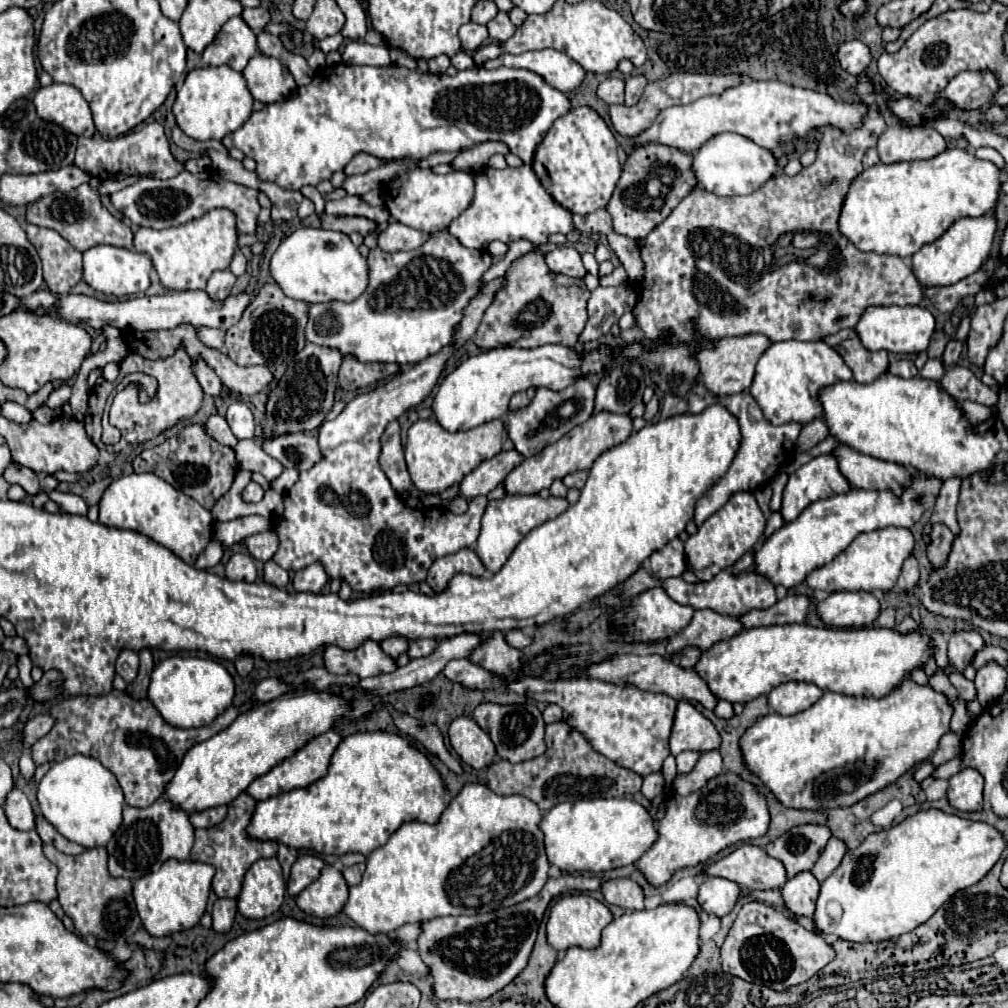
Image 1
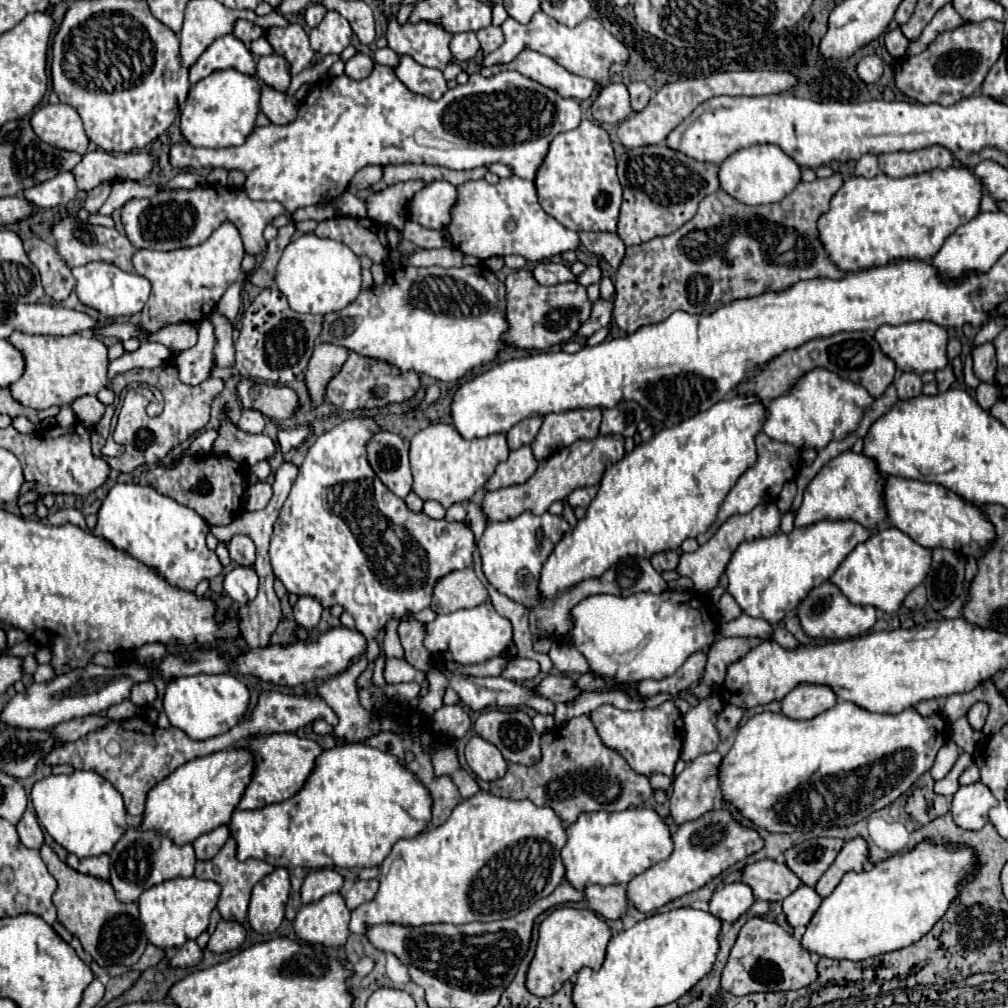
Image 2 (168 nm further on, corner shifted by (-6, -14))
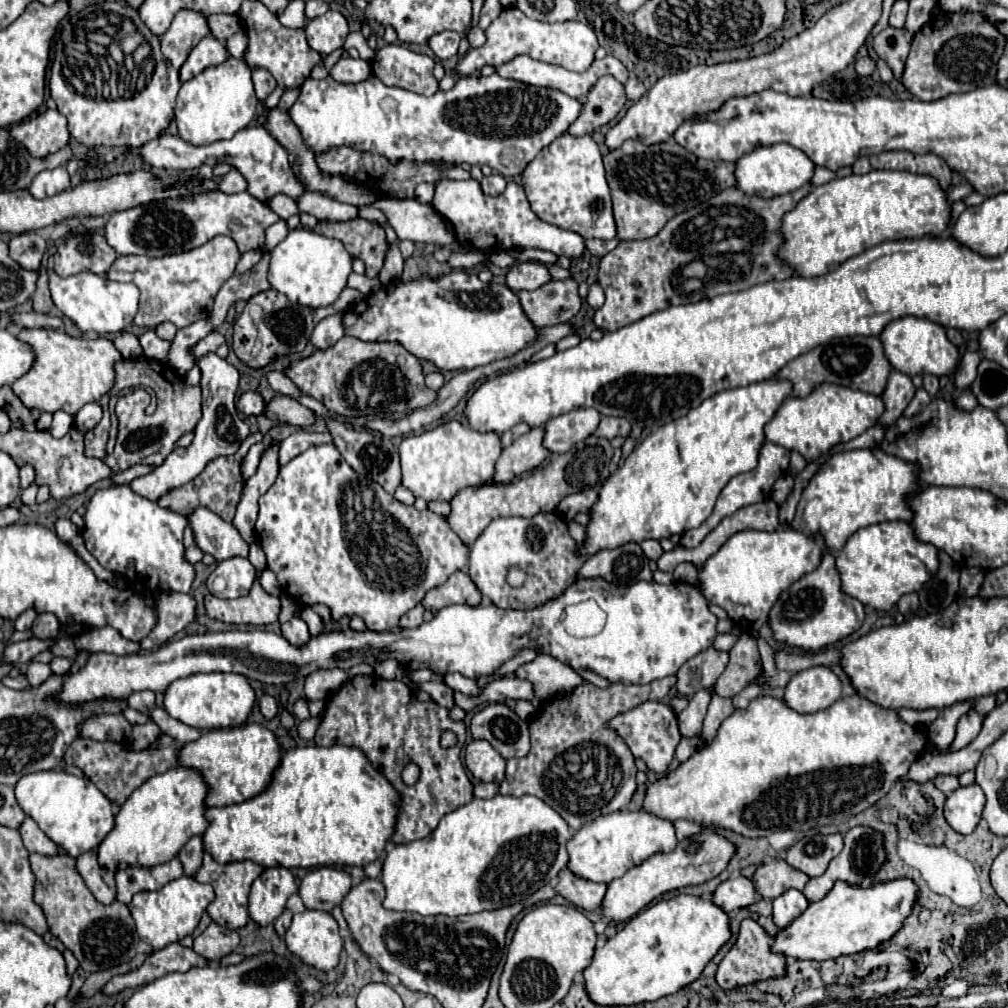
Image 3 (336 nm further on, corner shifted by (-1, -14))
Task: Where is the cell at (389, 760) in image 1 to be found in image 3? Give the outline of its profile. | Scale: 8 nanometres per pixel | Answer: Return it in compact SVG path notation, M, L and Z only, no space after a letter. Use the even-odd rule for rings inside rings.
M294 747L286 749L280 759L280 767L274 769L270 785L256 797L228 805L228 807L208 807L206 819L208 829L202 833L204 851L212 855L214 861L254 861L262 867L320 867L320 865L368 865L376 861L386 843L390 841L396 825L400 795L376 771L366 755L356 747Z

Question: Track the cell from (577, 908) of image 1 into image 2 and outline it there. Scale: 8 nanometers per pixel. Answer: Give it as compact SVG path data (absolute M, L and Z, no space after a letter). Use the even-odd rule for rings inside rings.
M575 907L553 909L539 927L535 959L531 961L531 967L527 971L529 991L539 997L547 997L559 991L561 985L567 979L571 979L579 969L583 967L599 969L605 961L609 939L611 939L609 925L591 909L575 909Z

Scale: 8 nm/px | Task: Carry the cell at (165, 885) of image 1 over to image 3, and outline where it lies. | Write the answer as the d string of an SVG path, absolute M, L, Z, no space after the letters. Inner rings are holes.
M182 875L182 877L166 883L158 891L136 893L128 907L130 907L130 913L136 923L136 931L138 931L140 939L144 943L148 943L154 951L158 951L158 949L190 935L196 929L202 913L206 911L206 907L212 899L214 899L212 885L204 885L204 883L198 883L194 877Z

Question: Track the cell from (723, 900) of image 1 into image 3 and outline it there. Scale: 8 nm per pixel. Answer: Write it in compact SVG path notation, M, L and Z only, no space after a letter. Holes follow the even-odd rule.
M744 875L726 879L714 891L714 903L718 907L722 907L724 911L734 911L734 909L740 909L740 907L748 907L754 901L756 901L756 887Z

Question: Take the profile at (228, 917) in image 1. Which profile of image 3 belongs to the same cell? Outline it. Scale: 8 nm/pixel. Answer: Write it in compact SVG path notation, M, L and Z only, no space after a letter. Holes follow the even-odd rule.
M210 923L208 929L200 937L194 939L192 949L198 955L202 955L204 959L208 959L210 963L218 963L222 957L232 953L238 947L238 943L240 943L240 939L238 939L236 931Z

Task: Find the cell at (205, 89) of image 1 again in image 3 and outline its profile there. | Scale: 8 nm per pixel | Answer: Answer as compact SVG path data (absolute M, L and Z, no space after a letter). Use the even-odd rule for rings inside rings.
M228 57L226 63L208 67L194 79L182 83L176 97L178 135L192 145L208 145L220 139L232 139L236 131L248 127L256 113L258 99L250 79L250 69L242 59Z

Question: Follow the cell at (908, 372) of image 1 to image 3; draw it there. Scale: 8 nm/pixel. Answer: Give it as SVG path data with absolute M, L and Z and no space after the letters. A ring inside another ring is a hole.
M892 371L888 377L888 385L882 393L882 399L886 403L886 411L880 417L880 423L892 425L902 415L902 411L906 409L906 405L914 397L914 393L916 393L916 389L912 385L912 379L900 371Z

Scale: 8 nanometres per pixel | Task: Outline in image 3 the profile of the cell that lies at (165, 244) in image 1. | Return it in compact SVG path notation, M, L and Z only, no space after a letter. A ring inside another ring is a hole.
M218 235L198 249L166 255L160 259L146 255L118 257L106 277L114 281L132 281L140 289L140 309L134 317L138 327L156 327L164 321L172 321L176 327L188 327L198 319L208 319L214 297L234 275L238 259L240 251L236 243L226 235Z

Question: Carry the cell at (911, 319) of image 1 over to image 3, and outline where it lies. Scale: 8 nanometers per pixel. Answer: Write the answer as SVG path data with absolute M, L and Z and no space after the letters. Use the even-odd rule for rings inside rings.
M902 317L896 319L894 323L886 325L886 329L880 335L880 341L884 345L884 353L888 361L892 363L894 369L906 373L906 375L952 375L958 363L958 347L952 345L946 337L946 329L938 323L932 323L928 319L918 319L918 317Z

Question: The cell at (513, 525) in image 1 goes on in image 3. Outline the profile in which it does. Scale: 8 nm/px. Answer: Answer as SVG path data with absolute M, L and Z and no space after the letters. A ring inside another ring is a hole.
M538 513L530 519L504 517L494 519L474 541L468 557L468 575L474 585L500 609L532 609L562 595L574 581L588 555L578 551L566 523L556 513ZM510 567L526 571L522 587L510 587L506 575Z

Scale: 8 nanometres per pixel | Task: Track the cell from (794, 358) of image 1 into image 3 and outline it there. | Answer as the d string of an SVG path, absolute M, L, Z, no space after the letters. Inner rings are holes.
M822 383L804 399L786 399L772 421L764 427L766 439L786 447L788 451L798 451L808 463L820 459L838 443L848 443L850 439L862 435L866 429L878 423L884 411L882 397L852 391L850 387Z

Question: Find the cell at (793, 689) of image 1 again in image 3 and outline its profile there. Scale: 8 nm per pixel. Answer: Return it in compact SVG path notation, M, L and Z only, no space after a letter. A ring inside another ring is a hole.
M810 667L798 671L786 685L784 701L798 713L814 713L830 707L842 695L838 675L828 667Z

